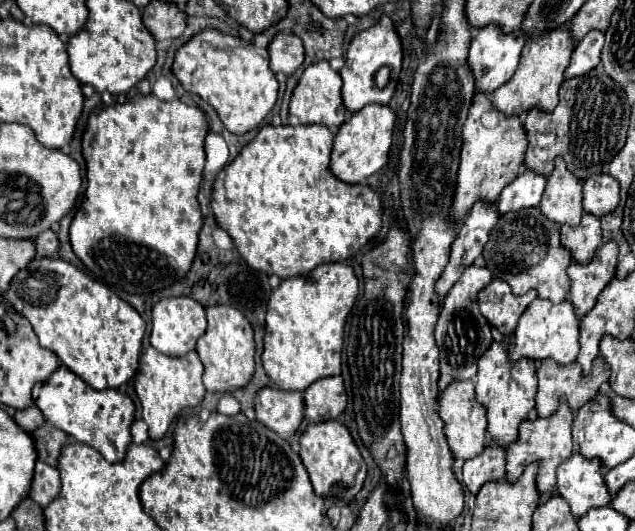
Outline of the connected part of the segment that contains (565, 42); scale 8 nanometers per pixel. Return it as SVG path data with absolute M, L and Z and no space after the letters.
M555 29L553 33L539 37L537 41L527 41L515 75L497 91L493 91L491 95L493 107L505 115L523 115L531 109L541 109L545 113L551 113L557 107L559 101L557 91L565 79L563 73L569 65L571 53L573 53L573 41L567 29Z

